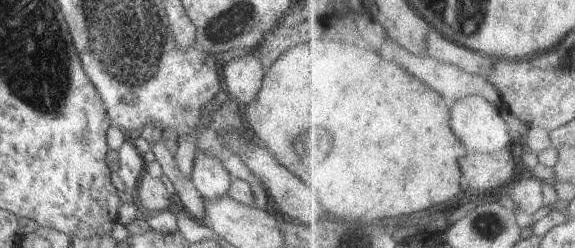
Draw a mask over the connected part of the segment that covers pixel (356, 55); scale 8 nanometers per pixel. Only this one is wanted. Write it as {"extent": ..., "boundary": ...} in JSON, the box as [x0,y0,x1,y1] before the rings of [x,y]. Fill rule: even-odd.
{"extent":[242,37,468,223],"boundary":[[[330,37],[330,41],[311,40],[310,42],[301,42],[299,45],[288,49],[275,63],[266,69],[262,88],[256,99],[243,107],[242,113],[245,118],[246,126],[250,134],[282,165],[293,175],[300,179],[304,186],[311,189],[319,188],[322,204],[329,210],[329,216],[339,218],[343,221],[380,223],[383,219],[402,217],[402,215],[411,215],[416,212],[432,209],[436,205],[444,205],[452,199],[458,199],[456,195],[464,191],[460,197],[462,199],[467,195],[467,190],[462,189],[462,167],[460,159],[468,154],[468,149],[464,141],[454,133],[452,129],[452,109],[446,103],[446,99],[426,85],[422,79],[416,75],[410,75],[401,64],[386,61],[382,55],[376,51],[370,51],[358,45],[359,40],[353,37]]]}

